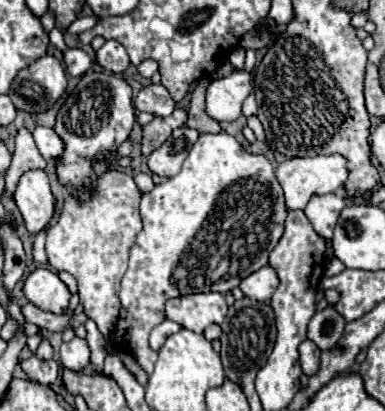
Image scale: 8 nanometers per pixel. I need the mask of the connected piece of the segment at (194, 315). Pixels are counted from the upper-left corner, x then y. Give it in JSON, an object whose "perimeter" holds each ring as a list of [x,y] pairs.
{"perimeter":[[[190,294],[166,302],[166,318],[178,322],[192,332],[204,332],[210,324],[222,324],[228,304],[224,294]]]}

